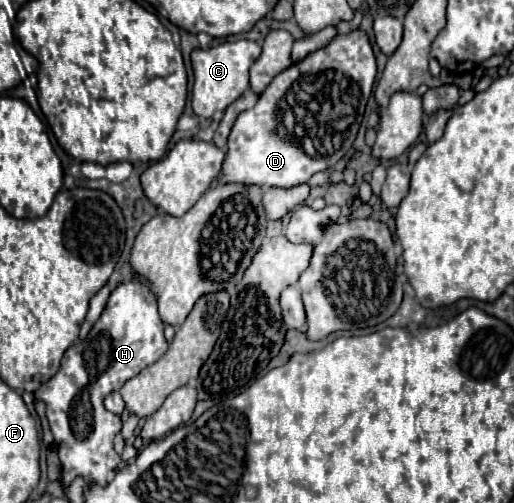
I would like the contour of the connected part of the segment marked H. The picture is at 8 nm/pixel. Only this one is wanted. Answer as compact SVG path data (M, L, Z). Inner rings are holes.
M133 274L111 292L83 348L69 348L61 360L59 372L35 392L35 398L47 404L47 420L55 436L63 484L69 484L75 476L83 476L87 482L101 486L107 482L107 474L121 462L119 454L113 450L113 440L123 422L119 414L103 410L103 398L159 360L167 346L163 322L157 312L157 296L151 292L147 280ZM89 402L93 412L89 412Z

